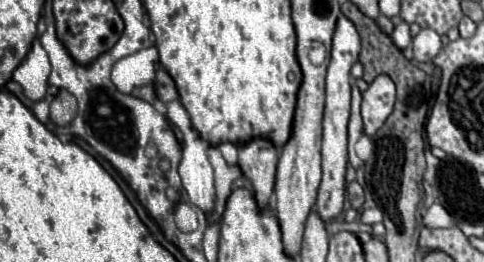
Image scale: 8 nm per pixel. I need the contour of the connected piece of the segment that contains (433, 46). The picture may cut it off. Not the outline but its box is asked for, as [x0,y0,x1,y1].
[412,29,442,61]

